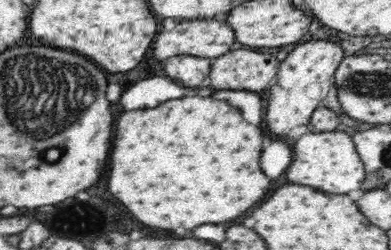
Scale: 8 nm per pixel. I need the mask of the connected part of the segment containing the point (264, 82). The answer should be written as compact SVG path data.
M230 51L218 57L210 69L210 81L214 89L244 89L262 91L272 85L279 70L274 51Z

